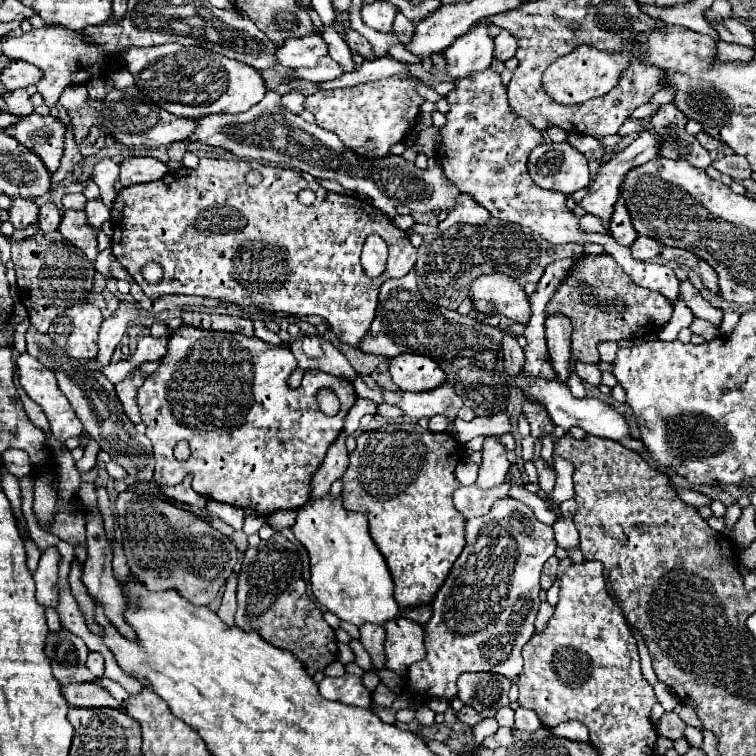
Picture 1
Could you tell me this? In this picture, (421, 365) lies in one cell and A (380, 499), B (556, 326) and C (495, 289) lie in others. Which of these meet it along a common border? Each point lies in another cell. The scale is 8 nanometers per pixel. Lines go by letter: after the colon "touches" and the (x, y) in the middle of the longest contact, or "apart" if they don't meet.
A: apart
B: apart
C: apart

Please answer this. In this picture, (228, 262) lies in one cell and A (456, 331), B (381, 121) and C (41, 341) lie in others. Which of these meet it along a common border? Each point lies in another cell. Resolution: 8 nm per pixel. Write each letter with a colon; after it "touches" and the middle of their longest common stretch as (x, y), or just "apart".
A: touches (377, 303)
B: apart
C: apart

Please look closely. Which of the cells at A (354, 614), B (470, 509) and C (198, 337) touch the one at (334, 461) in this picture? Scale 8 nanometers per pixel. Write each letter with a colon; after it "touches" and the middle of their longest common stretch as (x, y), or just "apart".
A: touches (319, 497)
B: apart
C: touches (320, 464)

